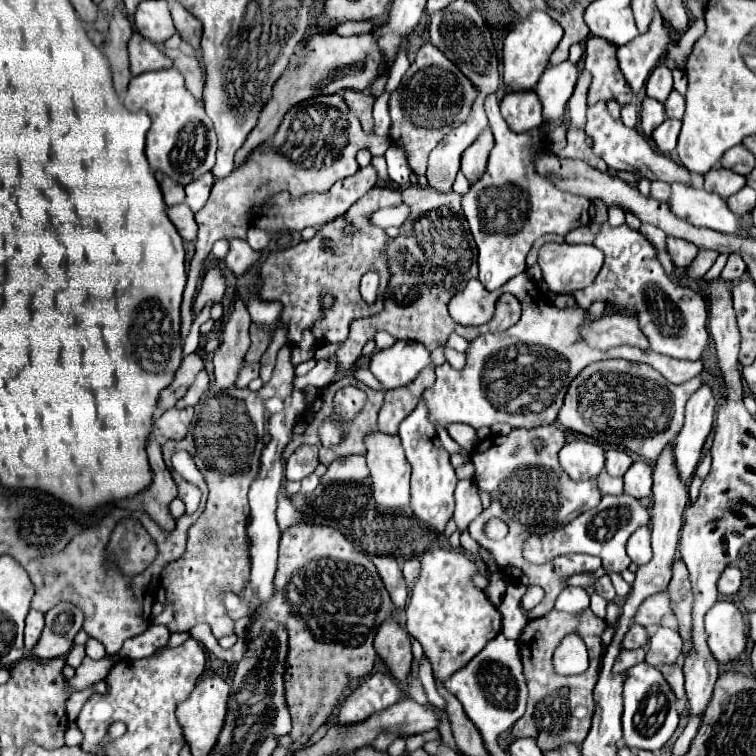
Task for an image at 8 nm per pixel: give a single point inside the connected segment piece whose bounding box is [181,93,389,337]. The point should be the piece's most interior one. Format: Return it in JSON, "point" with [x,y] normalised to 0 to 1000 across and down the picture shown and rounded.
{"point":[417,193]}

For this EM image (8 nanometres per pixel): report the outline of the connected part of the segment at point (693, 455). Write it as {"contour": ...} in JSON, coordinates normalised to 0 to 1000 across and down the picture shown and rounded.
{"contour":[[[930,507],[909,530],[906,562],[893,581],[893,612],[906,639],[914,636],[919,618],[927,607],[930,586],[943,565],[946,528],[938,509]]]}

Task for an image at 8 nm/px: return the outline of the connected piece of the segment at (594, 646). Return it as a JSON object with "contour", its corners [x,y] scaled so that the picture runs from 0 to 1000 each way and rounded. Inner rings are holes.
{"contour":[[[729,808],[718,816],[697,824],[697,829],[689,837],[687,853],[689,853],[692,893],[694,893],[694,901],[697,901],[697,909],[700,909],[700,927],[697,927],[694,946],[676,964],[679,975],[708,978],[718,996],[731,993],[734,988],[747,988],[753,983],[766,988],[774,980],[774,972],[779,970],[782,948],[784,948],[784,940],[787,940],[784,911],[787,911],[787,903],[790,903],[790,896],[792,896],[795,872],[798,872],[795,837],[800,832],[803,832],[803,821],[784,813],[784,808],[771,808],[766,813]],[[753,835],[763,835],[763,840],[769,840],[769,845],[774,848],[776,861],[779,861],[779,885],[769,893],[745,896],[745,893],[737,893],[731,888],[731,865],[742,845]]]}

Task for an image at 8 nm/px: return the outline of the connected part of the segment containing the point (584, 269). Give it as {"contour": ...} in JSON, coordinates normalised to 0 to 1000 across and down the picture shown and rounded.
{"contour":[[[721,321],[713,329],[710,348],[718,358],[718,372],[724,374],[726,385],[731,388],[747,388],[755,390],[763,382],[771,382],[784,374],[790,366],[795,351],[798,351],[798,337],[790,327],[784,324],[753,324],[753,321]]]}

